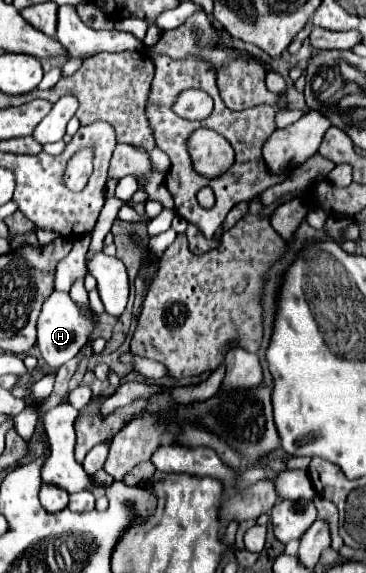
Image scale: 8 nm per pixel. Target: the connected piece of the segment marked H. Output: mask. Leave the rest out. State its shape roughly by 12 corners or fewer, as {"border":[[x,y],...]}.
{"border":[[53,292],[37,322],[51,368],[75,358],[97,324],[69,292]]}

